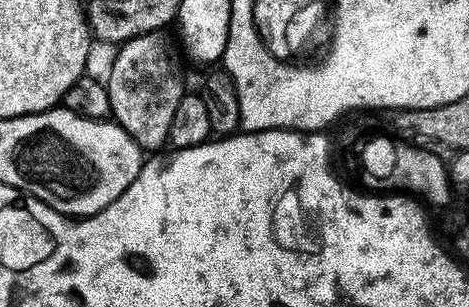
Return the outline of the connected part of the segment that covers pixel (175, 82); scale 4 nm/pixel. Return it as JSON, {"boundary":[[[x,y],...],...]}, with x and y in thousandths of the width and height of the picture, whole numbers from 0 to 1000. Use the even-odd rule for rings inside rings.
{"boundary":[[[337,94],[273,127],[247,163],[254,169],[237,205],[237,235],[224,254],[243,397],[267,420],[275,450],[313,498],[330,498],[345,466],[358,463],[356,436],[369,397],[369,365],[394,303],[390,231],[382,221],[386,192],[377,166],[373,182],[356,130],[356,107],[354,98]]]}

